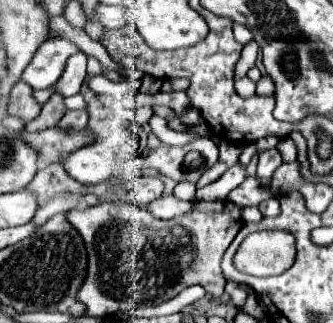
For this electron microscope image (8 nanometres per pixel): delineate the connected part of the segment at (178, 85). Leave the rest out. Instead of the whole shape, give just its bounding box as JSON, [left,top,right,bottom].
[160,79,188,91]

